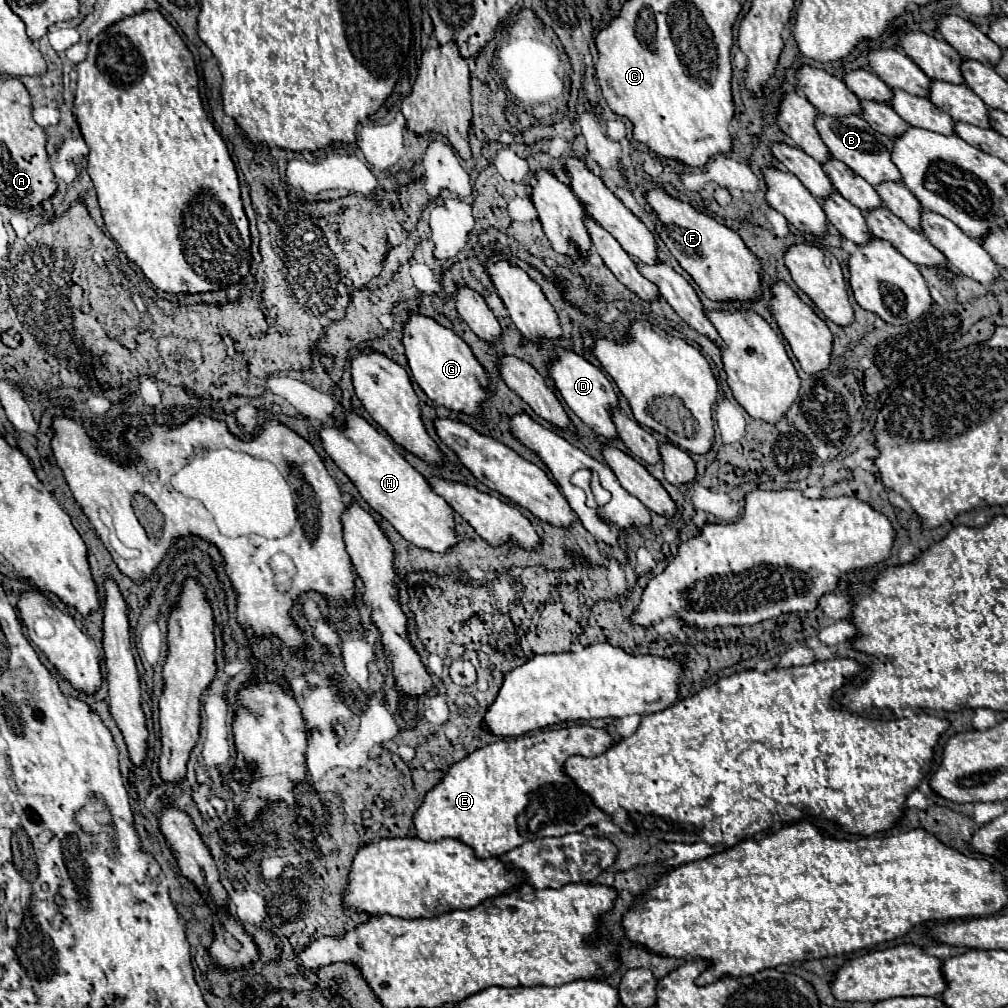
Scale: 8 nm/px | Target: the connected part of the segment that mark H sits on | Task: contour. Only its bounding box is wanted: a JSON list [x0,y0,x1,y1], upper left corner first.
[321,413,459,553]

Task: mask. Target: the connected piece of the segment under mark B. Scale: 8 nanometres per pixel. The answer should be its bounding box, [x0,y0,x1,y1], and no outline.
[817,115,901,187]

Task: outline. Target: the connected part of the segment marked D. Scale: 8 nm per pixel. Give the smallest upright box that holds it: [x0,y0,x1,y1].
[549,349,619,439]

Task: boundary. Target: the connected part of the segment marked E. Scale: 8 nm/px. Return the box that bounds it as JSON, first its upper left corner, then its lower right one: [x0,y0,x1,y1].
[413,725,615,859]

